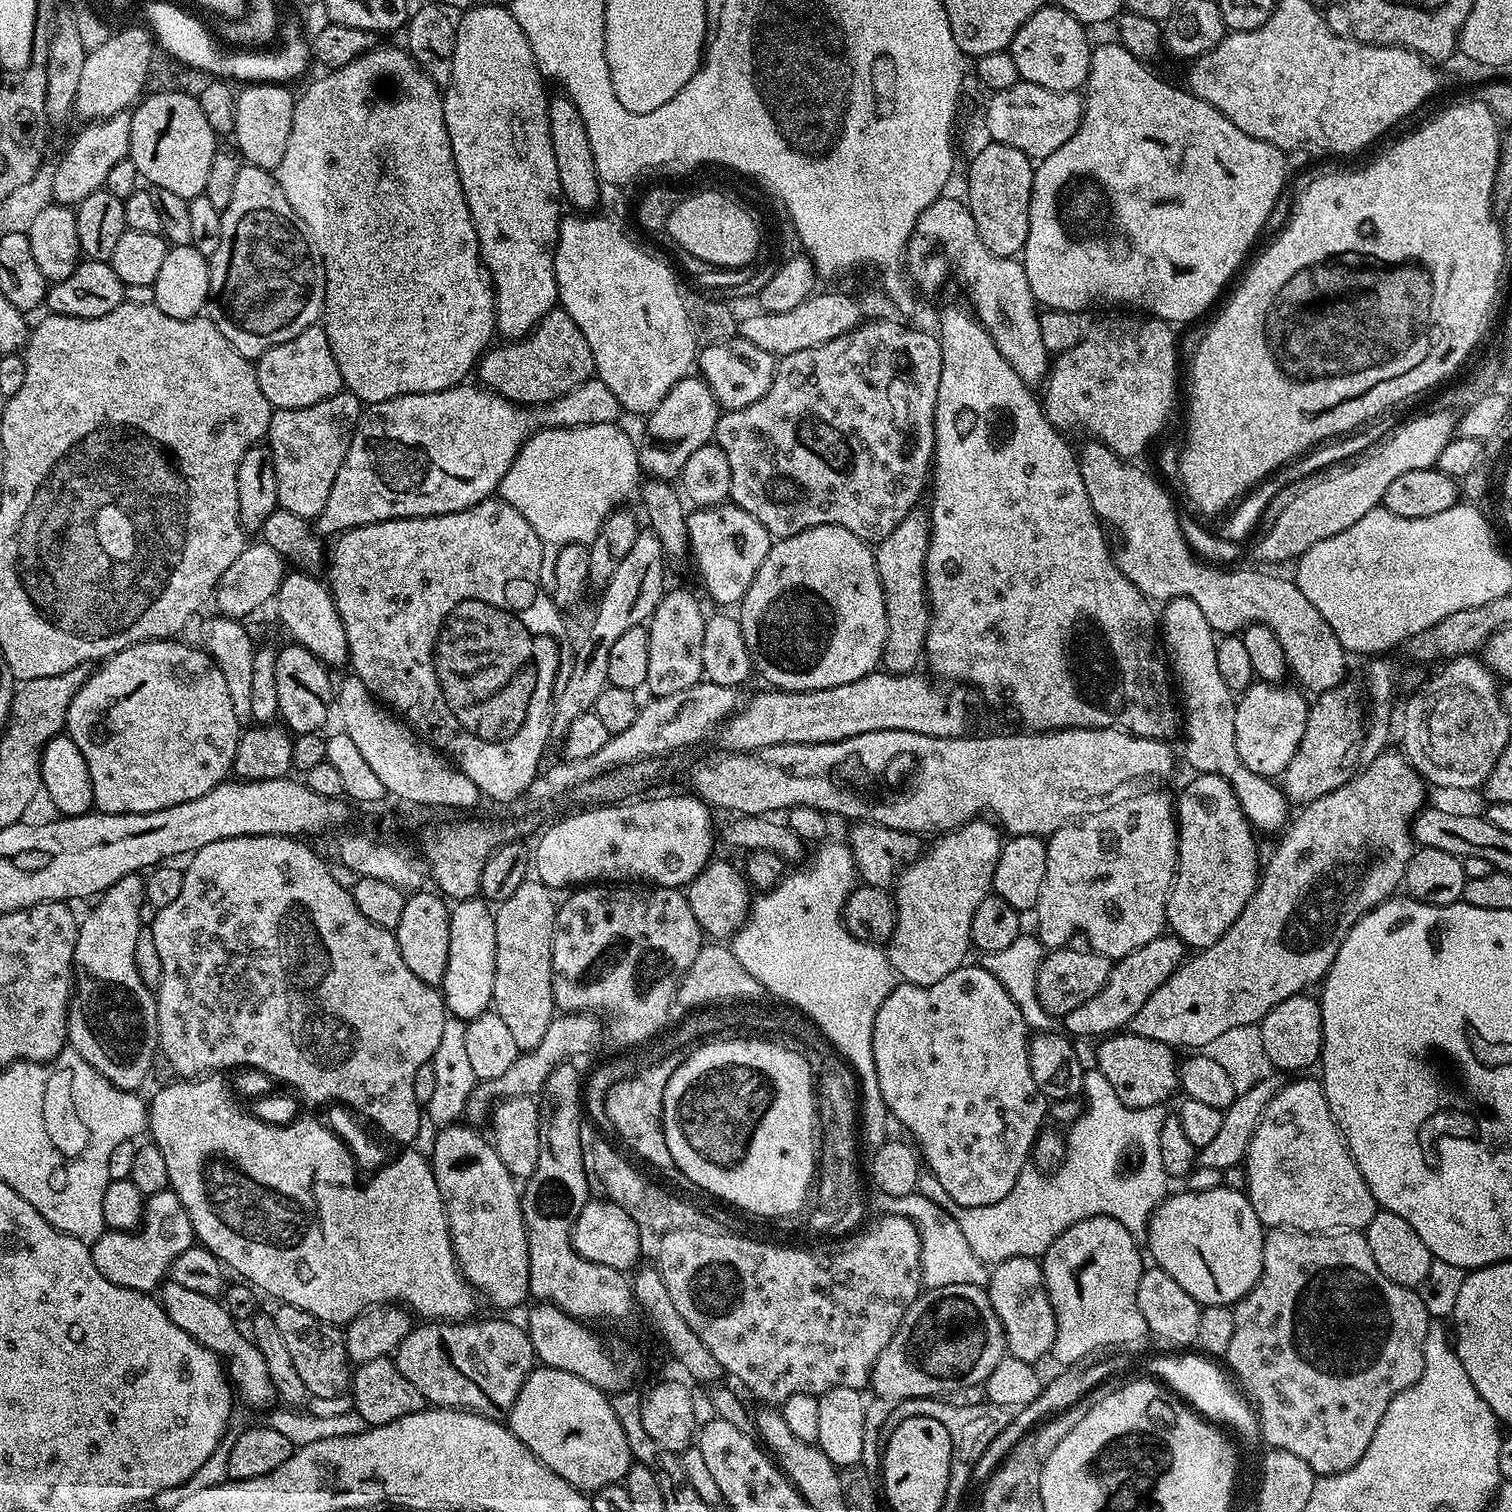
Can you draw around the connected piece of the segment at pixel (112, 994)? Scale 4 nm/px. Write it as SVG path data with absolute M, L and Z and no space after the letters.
M143 875L127 876L114 886L107 888L95 901L92 913L79 921L74 946L74 995L68 1004L68 1044L98 1074L102 1074L111 1084L127 1092L136 1092L148 1080L152 1063L158 1060L160 1039L158 1038L158 1010L153 989L144 985L144 976L136 965L136 947L140 944L140 908L144 899Z

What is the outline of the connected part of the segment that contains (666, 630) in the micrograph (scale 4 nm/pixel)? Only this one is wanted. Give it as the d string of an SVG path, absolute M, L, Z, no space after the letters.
M676 588L665 591L658 602L651 620L647 621L650 638L650 666L646 670L648 679L646 688L652 696L678 694L678 690L686 690L700 683L704 676L702 666L702 634L706 612L688 592Z

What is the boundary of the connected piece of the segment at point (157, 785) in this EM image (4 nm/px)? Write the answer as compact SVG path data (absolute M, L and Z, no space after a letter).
M176 638L167 640L144 640L141 644L116 652L99 665L100 668L89 675L88 681L76 691L68 707L66 734L82 750L82 758L86 758L86 766L90 770L90 782L94 790L92 803L95 811L106 814L146 814L154 810L166 810L170 806L178 806L182 802L190 802L194 798L202 798L214 786L225 783L226 777L233 771L236 747L242 733L242 725L234 714L234 705L230 700L229 687L223 672L203 647L191 648L188 644L179 644Z

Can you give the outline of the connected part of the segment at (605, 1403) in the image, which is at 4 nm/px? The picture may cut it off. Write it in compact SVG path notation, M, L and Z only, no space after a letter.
M543 1366L533 1367L522 1390L518 1390L518 1398L512 1409L508 1411L506 1423L508 1429L545 1466L554 1470L554 1474L558 1474L558 1478L570 1482L585 1494L591 1494L602 1486L621 1483L634 1463L632 1451L626 1442L626 1434L622 1430L622 1422L618 1422L614 1414L611 1399L594 1386L590 1386L590 1382L574 1374L566 1374L566 1370Z

